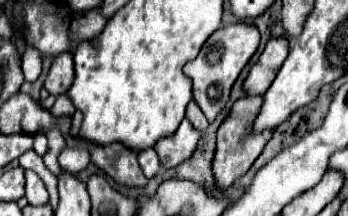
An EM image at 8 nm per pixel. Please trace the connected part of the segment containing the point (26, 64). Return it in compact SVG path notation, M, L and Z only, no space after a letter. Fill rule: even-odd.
M26 43L26 50L22 57L22 70L24 79L27 82L35 82L42 73L42 58L29 43Z

